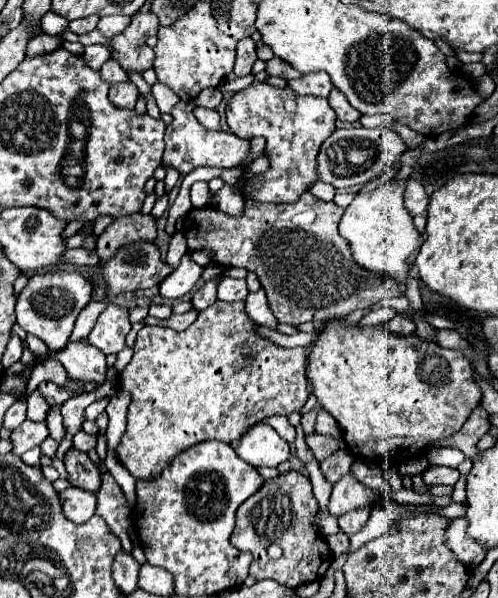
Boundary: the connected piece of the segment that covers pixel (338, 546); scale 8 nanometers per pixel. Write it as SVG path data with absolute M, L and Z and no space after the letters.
M345 533L331 535L331 537L327 537L327 545L329 545L331 553L333 553L335 557L339 557L339 555L349 547L349 537L347 537Z

